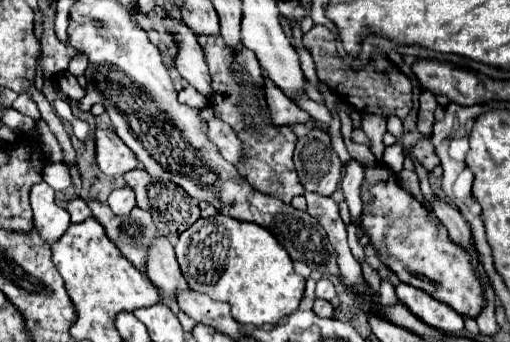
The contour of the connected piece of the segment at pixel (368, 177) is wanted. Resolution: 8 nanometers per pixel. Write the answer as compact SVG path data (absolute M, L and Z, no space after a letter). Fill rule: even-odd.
M373 165L373 167L363 167L365 169L365 185L361 187L361 197L363 197L363 233L369 237L369 243L377 249L381 255L381 261L407 285L413 285L417 289L423 289L429 293L433 299L447 303L453 307L459 315L469 315L469 317L479 317L481 309L485 307L485 289L481 285L479 271L471 263L469 251L463 247L455 245L449 239L447 229L443 223L425 209L413 195L409 195L401 185L395 173L387 165ZM411 271L417 271L421 277L413 277Z

